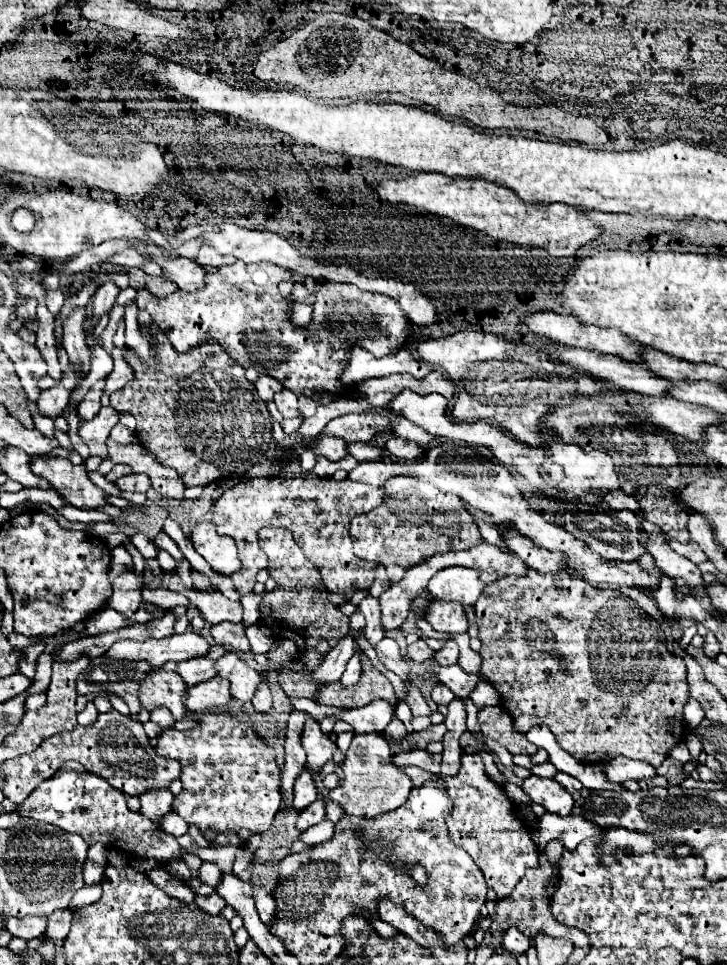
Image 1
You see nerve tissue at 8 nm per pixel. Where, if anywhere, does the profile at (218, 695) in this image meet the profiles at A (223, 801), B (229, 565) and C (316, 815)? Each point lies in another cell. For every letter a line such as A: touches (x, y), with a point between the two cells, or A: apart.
A: touches (212, 710)
B: apart
C: apart

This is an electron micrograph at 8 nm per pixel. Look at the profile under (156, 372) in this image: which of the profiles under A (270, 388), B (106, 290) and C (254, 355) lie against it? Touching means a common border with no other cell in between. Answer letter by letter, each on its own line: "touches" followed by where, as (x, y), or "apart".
A: touches (259, 396)
B: apart
C: touches (194, 346)

